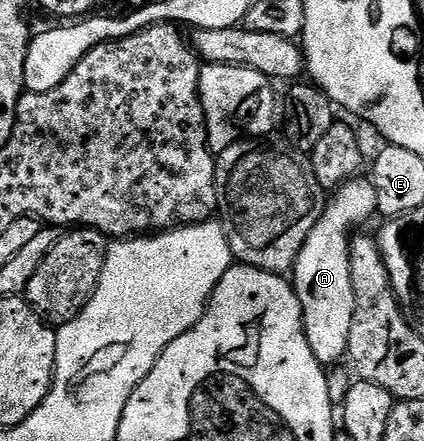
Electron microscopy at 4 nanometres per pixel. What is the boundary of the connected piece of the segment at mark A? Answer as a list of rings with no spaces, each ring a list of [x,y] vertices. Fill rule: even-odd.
[[[367,176],[353,177],[341,185],[325,204],[322,219],[318,219],[314,231],[306,235],[306,243],[302,243],[302,251],[298,251],[298,259],[290,270],[290,280],[302,307],[310,351],[314,351],[325,367],[335,366],[340,360],[343,362],[348,352],[350,323],[354,323],[356,310],[350,275],[350,247],[354,234],[359,230],[356,228],[377,216],[377,203],[378,195]]]

